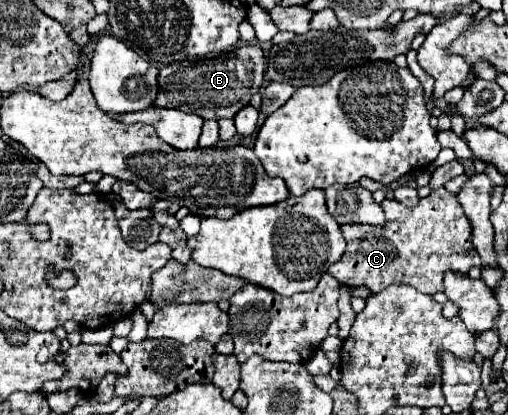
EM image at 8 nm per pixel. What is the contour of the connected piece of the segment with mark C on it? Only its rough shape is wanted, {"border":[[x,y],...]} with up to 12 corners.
{"border":[[455,195],[383,201],[383,227],[343,225],[329,273],[379,293],[425,295],[481,267]]}

